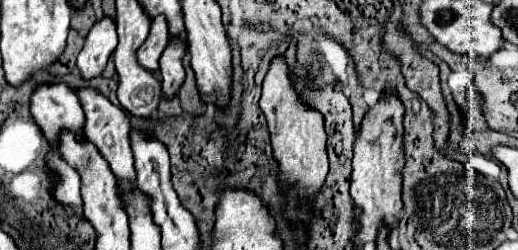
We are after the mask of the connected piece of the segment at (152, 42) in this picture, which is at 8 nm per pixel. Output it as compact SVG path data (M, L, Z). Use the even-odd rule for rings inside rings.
M156 18L150 26L150 34L146 42L138 48L138 62L146 70L158 70L158 60L168 44L168 34L166 34L166 18Z

